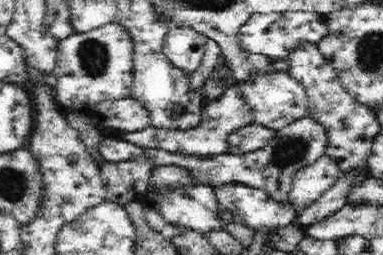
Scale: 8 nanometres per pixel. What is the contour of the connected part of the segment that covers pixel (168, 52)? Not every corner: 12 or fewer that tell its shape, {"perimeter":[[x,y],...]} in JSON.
{"perimeter":[[173,27],[162,52],[190,79],[201,67],[206,36]]}

